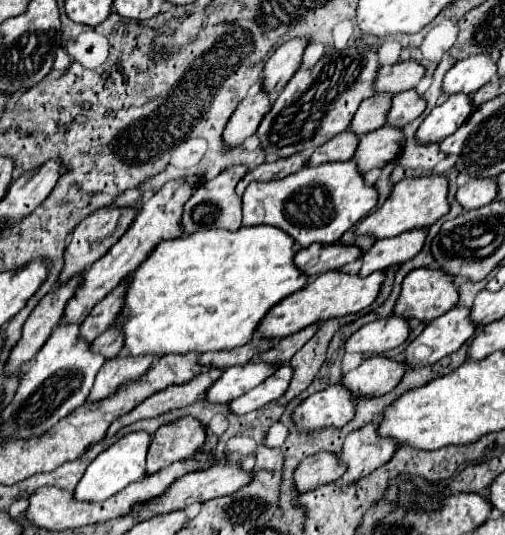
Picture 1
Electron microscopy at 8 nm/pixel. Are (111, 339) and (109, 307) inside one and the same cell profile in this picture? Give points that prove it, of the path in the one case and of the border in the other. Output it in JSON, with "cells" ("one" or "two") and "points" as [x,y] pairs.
{"cells":"two","points":[[91,343],[94,342],[94,340],[97,339],[97,337],[101,335],[102,332],[105,332],[107,329],[109,329],[109,327],[114,325]]}

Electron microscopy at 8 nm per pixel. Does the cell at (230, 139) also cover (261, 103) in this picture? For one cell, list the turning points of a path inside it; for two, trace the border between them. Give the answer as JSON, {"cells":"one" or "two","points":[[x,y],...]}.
{"cells":"one","points":[[243,118]]}

